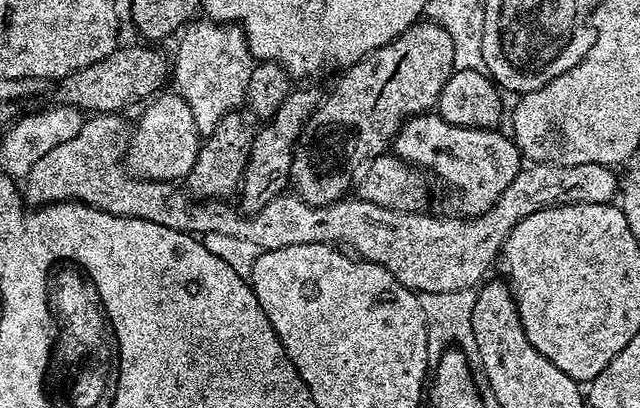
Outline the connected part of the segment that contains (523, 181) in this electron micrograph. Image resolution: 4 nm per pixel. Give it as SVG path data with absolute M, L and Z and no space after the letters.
M117 113L90 114L71 141L63 141L59 149L51 149L51 153L35 161L31 173L23 177L26 204L36 209L46 207L48 203L76 201L112 215L151 221L155 225L167 225L167 229L196 233L201 237L227 234L243 238L253 241L261 251L327 243L330 247L348 249L356 258L387 269L391 277L414 293L451 293L468 287L476 288L490 274L489 266L498 262L501 247L516 223L548 207L608 203L619 191L619 175L613 167L598 163L555 165L530 162L522 166L515 181L503 189L503 197L499 197L487 213L472 217L440 219L430 213L387 209L360 197L346 197L337 203L316 207L307 205L307 201L292 193L277 195L267 201L263 209L252 212L250 217L236 206L228 207L228 202L194 201L184 190L176 191L173 183L138 179L128 174L125 148L131 127L121 118Z

